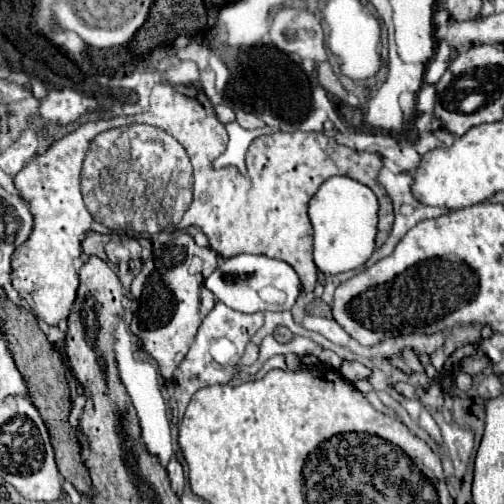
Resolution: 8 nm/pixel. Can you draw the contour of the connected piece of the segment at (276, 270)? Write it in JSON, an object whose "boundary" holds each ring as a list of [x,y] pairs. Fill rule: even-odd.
{"boundary":[[[239,254],[221,260],[219,266],[205,278],[205,286],[215,294],[217,300],[245,314],[265,310],[291,310],[301,292],[299,278],[287,262],[255,254]]]}

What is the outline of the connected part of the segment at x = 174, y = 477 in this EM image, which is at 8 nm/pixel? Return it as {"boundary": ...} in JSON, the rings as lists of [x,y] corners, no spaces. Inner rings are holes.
{"boundary":[[[173,456],[171,458],[171,464],[167,466],[167,474],[169,474],[169,480],[171,480],[171,484],[173,484],[173,490],[175,490],[175,494],[181,498],[181,486],[179,484],[185,484],[185,474],[183,474],[183,468],[181,468],[181,464],[177,462],[177,458]]]}

